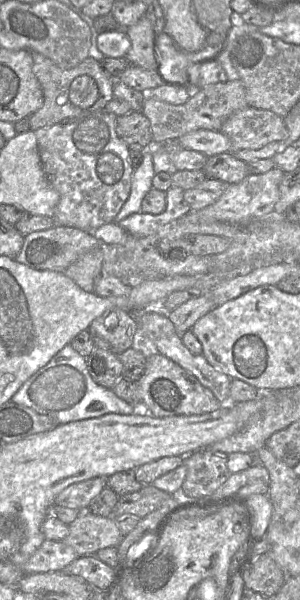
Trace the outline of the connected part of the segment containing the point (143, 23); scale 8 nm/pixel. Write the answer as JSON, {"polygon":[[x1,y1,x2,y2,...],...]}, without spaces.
{"polygon":[[143,16,124,32,131,42,125,56,129,63,146,70,156,71,158,57,155,51,155,32,150,20]]}

